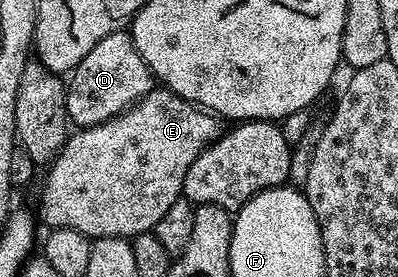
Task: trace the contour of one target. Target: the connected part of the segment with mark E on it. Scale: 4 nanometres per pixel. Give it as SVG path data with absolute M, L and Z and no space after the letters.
M152 90L139 103L133 103L129 109L121 111L116 117L112 117L95 127L84 127L75 130L67 138L66 144L62 147L62 151L57 159L49 164L47 171L50 172L47 173L46 184L42 187L42 200L38 203L38 211L36 210L37 218L41 222L43 219L48 225L47 228L63 227L64 229L76 229L80 233L84 233L91 241L103 239L104 237L130 239L138 234L153 232L156 221L160 221L160 217L164 217L164 213L168 213L169 207L175 201L183 198L182 186L184 185L184 177L188 177L188 169L192 169L192 161L196 161L196 157L200 157L200 153L204 148L215 143L223 130L224 127L220 122L219 116L207 111L206 108L199 107L197 103L189 103L184 97L180 97L168 90Z

